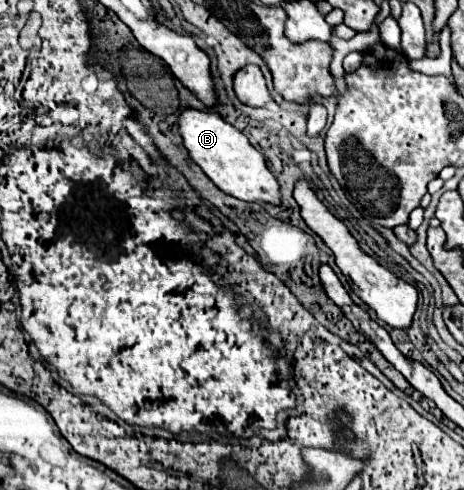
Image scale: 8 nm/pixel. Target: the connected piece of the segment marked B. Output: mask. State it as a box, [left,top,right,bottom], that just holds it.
[179,109,281,205]

